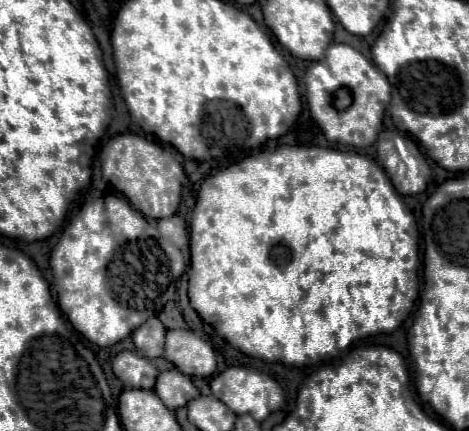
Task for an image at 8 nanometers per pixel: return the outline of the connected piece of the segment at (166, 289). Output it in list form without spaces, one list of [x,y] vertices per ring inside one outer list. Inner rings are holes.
[[[106,195],[85,202],[79,212],[70,219],[59,243],[53,247],[49,265],[53,271],[53,283],[57,289],[57,305],[67,315],[73,329],[99,347],[111,347],[129,337],[147,317],[157,315],[163,305],[173,299],[175,283],[185,271],[181,251],[171,245],[157,227],[147,221],[139,211],[132,209],[124,197]]]

